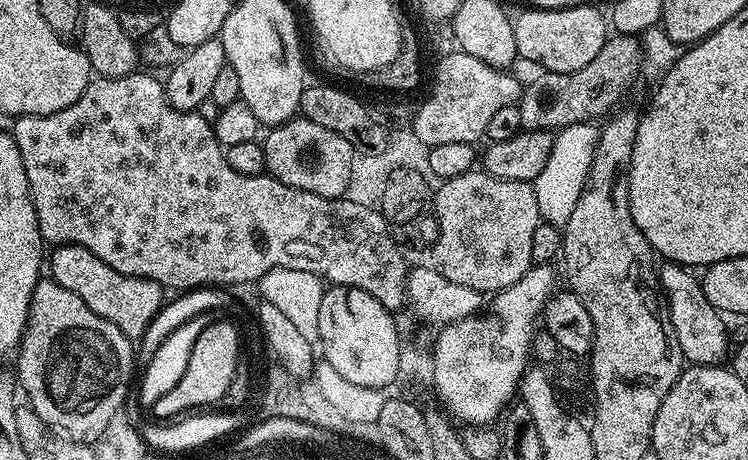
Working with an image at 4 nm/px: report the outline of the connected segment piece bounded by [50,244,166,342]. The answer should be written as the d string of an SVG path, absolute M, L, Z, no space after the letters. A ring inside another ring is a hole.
M62 244L53 252L56 253L53 256L51 253L50 256L51 279L66 286L66 290L74 290L74 294L78 294L78 298L82 298L82 302L86 302L86 306L94 310L94 314L106 318L106 322L114 322L114 326L118 326L122 334L126 334L133 342L141 339L147 327L154 322L155 316L166 303L165 289L161 288L158 282L118 274L118 270L106 266L102 258L90 254L90 250L82 246Z

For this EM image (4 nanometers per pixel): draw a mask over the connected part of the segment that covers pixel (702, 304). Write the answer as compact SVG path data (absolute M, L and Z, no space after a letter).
M661 263L658 268L658 288L666 301L666 311L670 319L672 319L674 334L678 338L678 346L684 351L685 361L689 365L719 365L723 361L723 356L726 355L725 357L727 357L729 355L728 332L724 329L725 317L714 306L710 306L706 294L700 289L700 280L697 277L692 277L688 272L691 271L679 264Z

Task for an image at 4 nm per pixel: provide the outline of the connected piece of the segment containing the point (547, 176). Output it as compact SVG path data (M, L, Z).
M592 122L566 126L555 133L550 162L546 162L542 174L531 181L534 198L538 198L538 214L543 223L563 229L564 224L570 222L570 214L574 214L574 206L578 206L578 198L588 181L599 137L600 128Z

